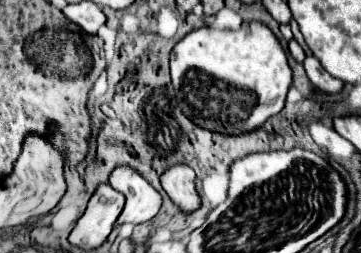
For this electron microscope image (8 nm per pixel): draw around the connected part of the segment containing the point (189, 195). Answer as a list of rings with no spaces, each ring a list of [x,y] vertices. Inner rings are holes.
[[[186,164],[172,166],[170,170],[166,170],[166,172],[160,176],[160,182],[162,182],[164,192],[170,196],[170,200],[172,200],[184,214],[196,212],[196,210],[202,206],[202,200],[200,200],[200,194],[198,194],[198,190],[196,190],[194,180],[196,180],[194,170],[192,170],[190,166],[186,166]]]

